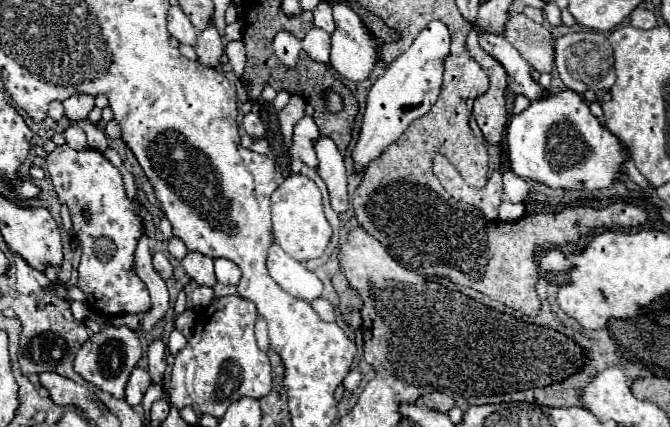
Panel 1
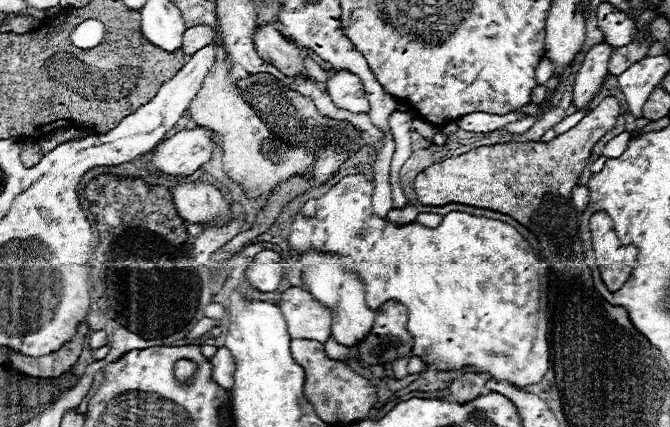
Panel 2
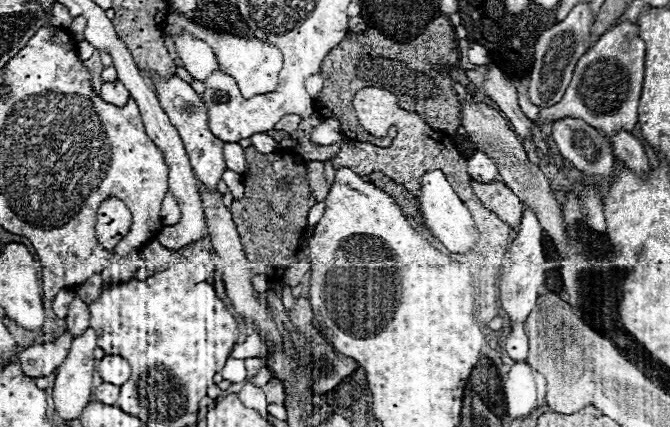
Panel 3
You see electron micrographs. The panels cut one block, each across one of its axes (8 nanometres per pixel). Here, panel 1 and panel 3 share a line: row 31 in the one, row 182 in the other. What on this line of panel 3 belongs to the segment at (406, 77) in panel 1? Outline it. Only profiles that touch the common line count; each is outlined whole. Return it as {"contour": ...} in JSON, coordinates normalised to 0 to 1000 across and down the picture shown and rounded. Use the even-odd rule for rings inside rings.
{"contour":[[[657,398],[639,403],[630,412],[630,454],[624,459],[627,473],[627,492],[633,501],[633,525],[642,539],[645,553],[651,553],[672,590],[681,595],[699,595],[710,567],[713,567],[713,534],[699,496],[699,487],[693,482],[693,473],[678,454],[675,436],[669,431],[666,412]]]}

